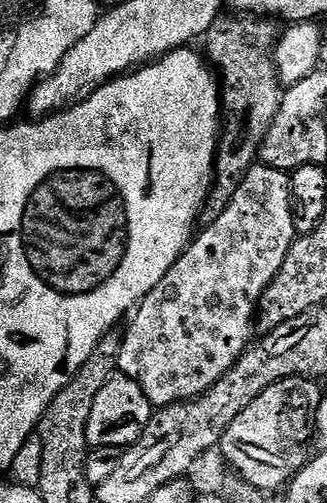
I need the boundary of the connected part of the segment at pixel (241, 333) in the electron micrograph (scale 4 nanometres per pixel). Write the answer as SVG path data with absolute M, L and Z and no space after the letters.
M256 164L244 176L244 184L236 188L232 204L220 212L216 224L205 227L191 241L176 264L168 268L164 280L152 288L138 303L129 319L130 327L124 330L118 370L125 377L136 380L155 408L171 406L177 402L190 402L199 398L251 345L250 333L256 330L258 302L268 284L280 272L284 256L292 248L296 235L290 207L290 174L271 166Z

